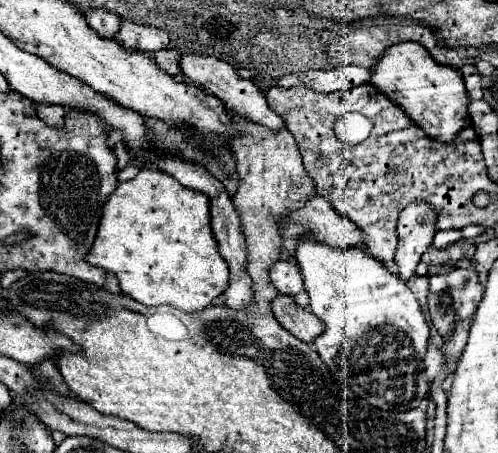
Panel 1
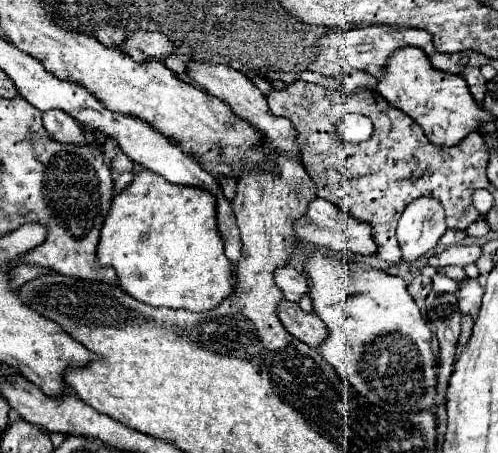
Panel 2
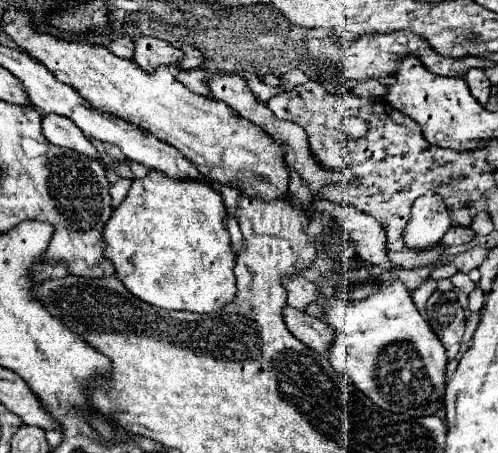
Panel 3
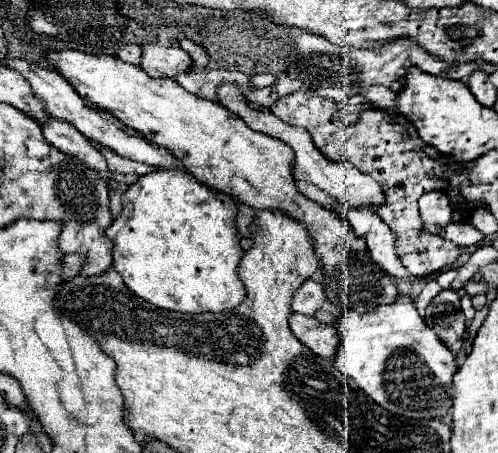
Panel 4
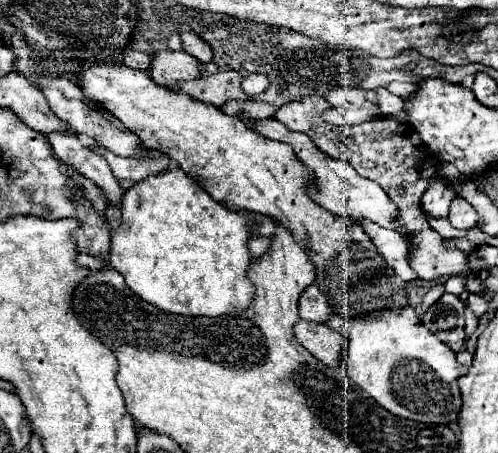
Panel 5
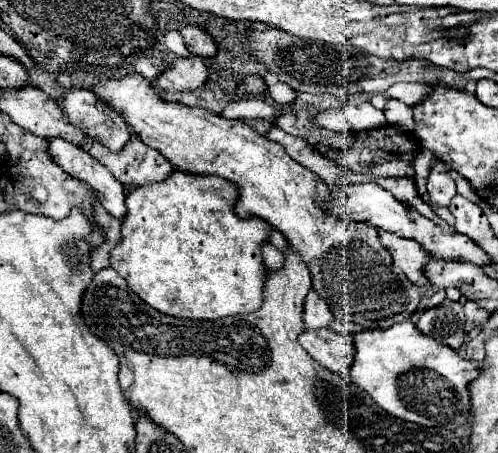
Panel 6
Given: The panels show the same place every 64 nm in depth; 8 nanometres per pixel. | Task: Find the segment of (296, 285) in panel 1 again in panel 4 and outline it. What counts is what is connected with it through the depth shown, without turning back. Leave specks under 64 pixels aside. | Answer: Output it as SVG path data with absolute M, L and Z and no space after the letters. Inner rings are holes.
M306 280L300 288L296 288L296 292L292 296L292 310L314 316L314 312L322 306L324 300L326 300L326 296L324 296L322 286L314 280Z

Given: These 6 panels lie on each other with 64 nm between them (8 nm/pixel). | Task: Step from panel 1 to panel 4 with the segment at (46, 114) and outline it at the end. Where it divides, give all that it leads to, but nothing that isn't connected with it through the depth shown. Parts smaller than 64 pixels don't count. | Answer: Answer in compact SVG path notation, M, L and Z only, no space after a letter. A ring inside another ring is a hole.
M48 118L48 122L42 126L44 138L58 150L72 154L76 158L80 158L82 162L86 162L90 168L98 170L100 176L104 176L106 180L110 180L110 172L106 168L106 160L104 156L90 144L90 140L86 136L82 136L78 132L76 126L68 124L66 120L56 120L56 118Z

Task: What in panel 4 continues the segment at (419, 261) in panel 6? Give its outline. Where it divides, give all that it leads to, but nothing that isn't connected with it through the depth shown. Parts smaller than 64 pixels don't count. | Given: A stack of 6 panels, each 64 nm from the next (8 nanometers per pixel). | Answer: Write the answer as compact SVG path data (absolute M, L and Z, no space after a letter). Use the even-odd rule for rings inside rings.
M332 204L332 208L328 210L344 216L352 224L354 232L360 234L362 240L366 240L366 252L372 258L372 262L376 262L376 266L380 266L388 276L394 278L410 276L396 256L394 250L396 236L376 214L372 214L370 210L346 210L342 204Z

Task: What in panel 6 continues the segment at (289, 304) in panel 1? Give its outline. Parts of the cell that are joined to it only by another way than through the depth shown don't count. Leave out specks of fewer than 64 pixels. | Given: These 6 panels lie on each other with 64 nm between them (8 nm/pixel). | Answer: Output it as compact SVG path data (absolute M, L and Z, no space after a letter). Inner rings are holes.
M332 328L304 330L300 334L302 348L324 368L348 376L354 360L352 336L340 336Z

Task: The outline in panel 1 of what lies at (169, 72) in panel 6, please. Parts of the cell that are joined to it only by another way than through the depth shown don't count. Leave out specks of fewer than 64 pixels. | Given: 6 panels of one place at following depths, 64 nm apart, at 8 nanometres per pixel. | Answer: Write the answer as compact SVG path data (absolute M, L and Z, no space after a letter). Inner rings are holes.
M122 20L120 30L114 34L114 40L124 44L124 48L130 50L142 50L142 52L156 52L168 46L170 38L164 30L154 26L136 24L132 20Z

